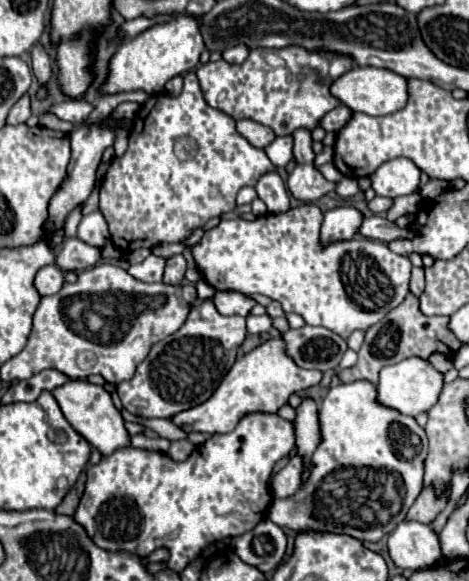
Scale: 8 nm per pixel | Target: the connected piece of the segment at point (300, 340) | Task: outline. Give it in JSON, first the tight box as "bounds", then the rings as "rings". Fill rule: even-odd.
{"bounds":[282,325,348,373],"rings":[[[304,325],[302,329],[290,329],[282,337],[286,341],[288,355],[298,367],[318,369],[322,373],[338,369],[340,359],[348,349],[346,341],[326,327]]]}

